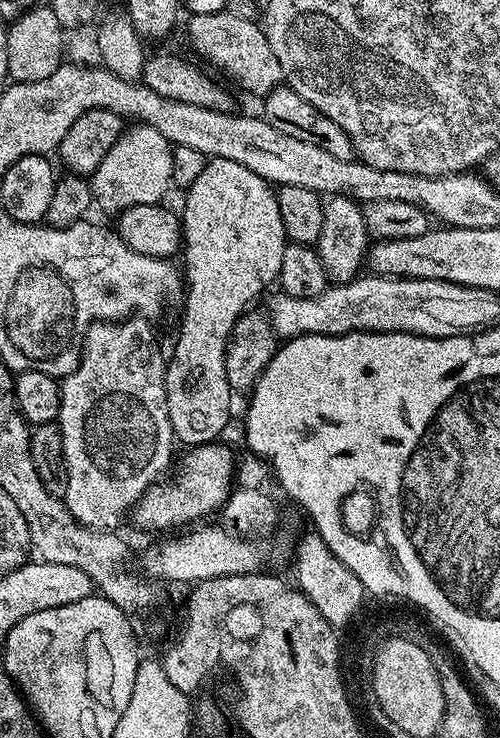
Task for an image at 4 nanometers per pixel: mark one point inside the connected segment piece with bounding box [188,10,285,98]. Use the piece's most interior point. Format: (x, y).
(238, 45)

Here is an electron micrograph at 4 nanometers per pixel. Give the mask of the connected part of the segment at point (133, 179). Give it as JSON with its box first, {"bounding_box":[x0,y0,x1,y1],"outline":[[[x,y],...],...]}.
{"bounding_box":[90,123,173,214],"outline":[[[133,123],[110,146],[110,154],[102,158],[90,177],[93,201],[104,212],[119,214],[135,204],[158,204],[173,187],[171,164],[173,145],[154,126]]]}

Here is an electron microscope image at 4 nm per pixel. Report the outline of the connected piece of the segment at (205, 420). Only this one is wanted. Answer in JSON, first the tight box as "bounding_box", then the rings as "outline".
{"bounding_box":[164,158,286,446],"outline":[[[230,158],[209,159],[205,168],[202,170],[202,174],[198,175],[198,178],[183,193],[183,196],[182,257],[184,256],[184,264],[182,263],[182,276],[186,281],[186,291],[182,296],[184,317],[180,320],[180,333],[176,336],[176,345],[172,348],[172,356],[170,352],[166,360],[164,377],[166,378],[166,406],[170,410],[170,426],[172,427],[173,437],[179,443],[181,440],[184,446],[195,446],[219,441],[222,428],[226,426],[228,420],[233,419],[232,399],[234,399],[234,393],[230,382],[226,382],[226,342],[230,338],[230,330],[234,330],[234,322],[238,322],[238,318],[244,315],[246,309],[251,305],[248,303],[255,296],[262,295],[264,288],[270,287],[271,284],[275,285],[279,281],[286,237],[284,227],[282,226],[282,214],[278,210],[276,188],[269,184],[268,181],[263,180],[258,174],[254,174],[254,170],[248,170],[246,166],[242,166],[242,162],[230,162]]]}

